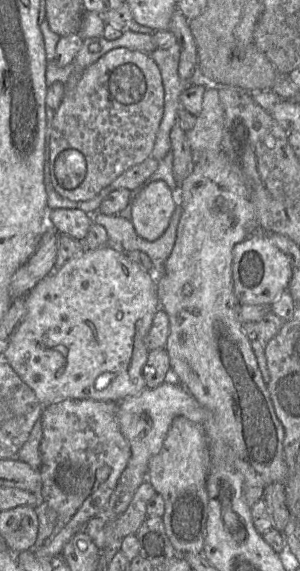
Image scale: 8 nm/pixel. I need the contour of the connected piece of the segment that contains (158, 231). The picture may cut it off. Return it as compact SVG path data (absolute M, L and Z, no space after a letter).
M162 180L143 185L131 208L131 221L138 236L150 242L160 238L170 223L176 199Z

